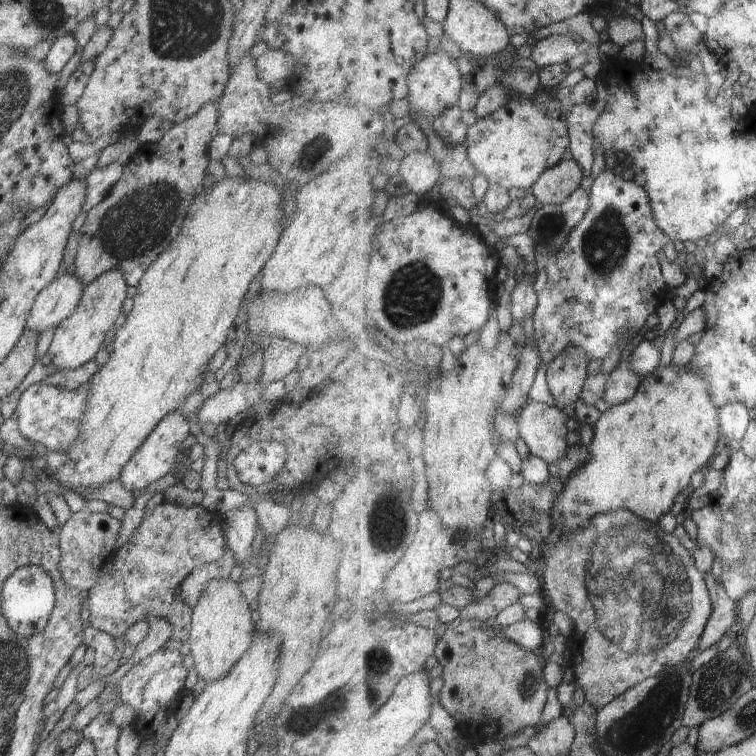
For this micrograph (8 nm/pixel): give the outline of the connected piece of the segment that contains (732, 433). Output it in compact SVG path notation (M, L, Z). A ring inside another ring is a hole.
M740 401L730 402L730 404L726 404L720 412L723 442L742 441L751 423L750 409L748 406Z

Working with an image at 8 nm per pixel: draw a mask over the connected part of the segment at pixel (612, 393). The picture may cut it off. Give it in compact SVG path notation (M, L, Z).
M628 358L608 377L604 399L613 406L632 400L640 390L642 377L635 372L632 361Z

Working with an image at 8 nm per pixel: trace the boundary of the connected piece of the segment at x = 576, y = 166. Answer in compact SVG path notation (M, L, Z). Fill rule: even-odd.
M569 155L560 165L548 170L532 192L543 206L565 204L588 183L585 173L581 164Z

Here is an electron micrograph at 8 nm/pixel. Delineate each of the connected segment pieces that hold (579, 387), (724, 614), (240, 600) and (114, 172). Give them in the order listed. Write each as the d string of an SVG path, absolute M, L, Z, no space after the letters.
M570 348L550 364L547 383L555 397L555 404L570 411L582 398L589 382L589 361L589 355L583 349Z
M712 572L705 575L713 598L714 614L701 640L700 651L722 642L730 628L739 622L739 607L726 590L723 580L716 580Z
M230 580L209 581L198 605L193 608L191 632L184 648L194 660L198 677L205 683L227 676L250 649L256 634L252 609L241 594L238 583Z
M113 162L108 166L98 167L92 170L86 180L86 198L84 201L83 212L92 210L96 204L100 204L112 187L122 176L124 165Z

